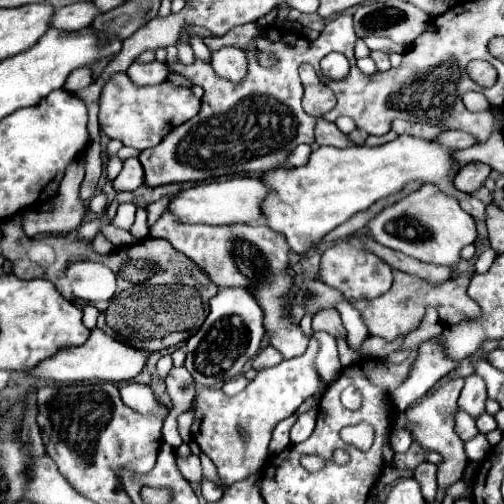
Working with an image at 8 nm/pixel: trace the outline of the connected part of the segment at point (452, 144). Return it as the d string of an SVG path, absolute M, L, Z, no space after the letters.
M448 130L448 132L442 132L442 136L434 138L438 140L438 144L450 148L450 150L460 150L460 148L468 148L474 144L474 138L466 132L460 132L460 130Z

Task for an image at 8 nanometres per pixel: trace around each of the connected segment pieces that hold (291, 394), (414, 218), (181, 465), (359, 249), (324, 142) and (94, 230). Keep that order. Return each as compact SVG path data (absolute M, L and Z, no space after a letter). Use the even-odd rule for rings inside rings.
M312 338L302 356L282 360L278 366L260 370L258 376L232 398L216 388L204 388L198 392L192 406L194 422L190 432L200 450L214 462L218 478L224 486L258 472L268 458L268 444L276 424L292 416L308 396L314 396L324 386L324 378L316 368L318 348L320 342Z
M424 184L400 202L386 206L366 226L368 234L382 246L398 250L420 262L452 266L460 262L460 250L476 240L476 222L464 212L454 196L446 196L438 186Z
M190 454L186 458L176 458L178 470L180 474L192 484L192 482L200 482L202 480L202 466L200 466L200 458L196 454Z
M352 236L342 242L336 242L332 248L328 248L322 254L320 280L324 284L340 290L344 294L344 298L350 302L364 300L368 296L372 300L372 298L382 296L392 286L392 268L384 260L380 260L378 256L364 250L362 236Z
M318 118L318 124L316 124L316 142L320 146L336 146L336 148L346 148L352 144L350 138L342 134L334 122L326 122L322 118Z
M100 218L100 220L94 220L94 222L88 222L88 224L82 224L78 228L78 240L92 240L96 234L98 234L98 228L102 222L110 222L108 218Z

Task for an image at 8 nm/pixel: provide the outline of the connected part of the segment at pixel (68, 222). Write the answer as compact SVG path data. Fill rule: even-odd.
M86 152L66 168L66 176L60 184L58 196L54 196L54 208L50 212L26 210L22 214L22 228L28 238L38 234L66 234L78 228L78 222L84 218L84 202L78 198L78 188L84 176Z

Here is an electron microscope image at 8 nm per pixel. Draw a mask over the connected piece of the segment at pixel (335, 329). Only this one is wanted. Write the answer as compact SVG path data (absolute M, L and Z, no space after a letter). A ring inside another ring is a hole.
M326 308L322 312L316 312L316 316L312 318L312 328L314 330L324 330L332 336L344 336L344 326L340 322L340 314L334 308Z

